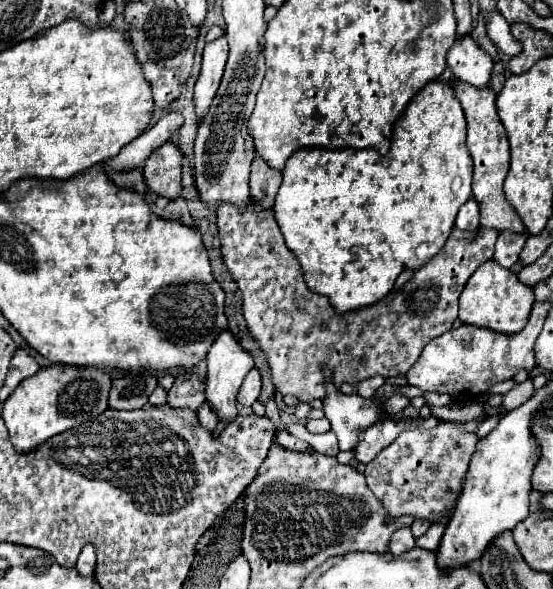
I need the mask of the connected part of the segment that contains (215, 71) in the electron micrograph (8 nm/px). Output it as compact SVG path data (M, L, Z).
M224 37L206 43L204 47L204 57L202 57L202 71L194 87L194 109L196 109L196 119L202 119L206 111L210 109L210 103L216 95L216 89L220 85L224 65L228 57L228 43Z

